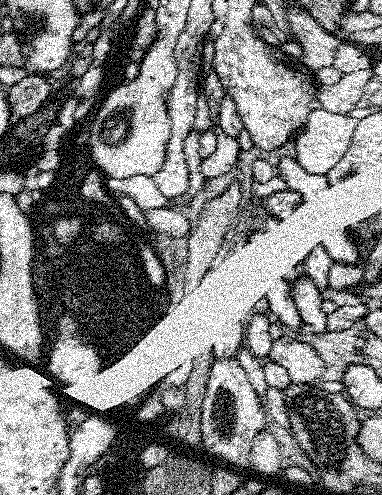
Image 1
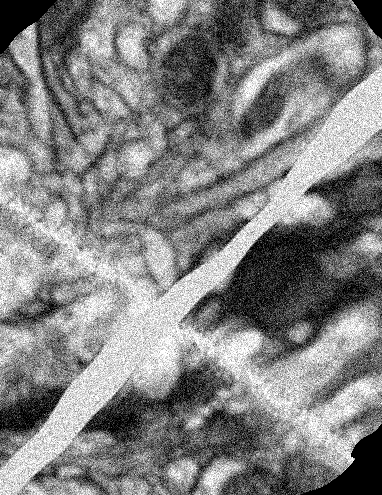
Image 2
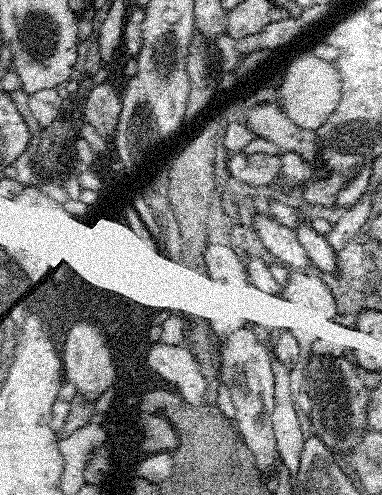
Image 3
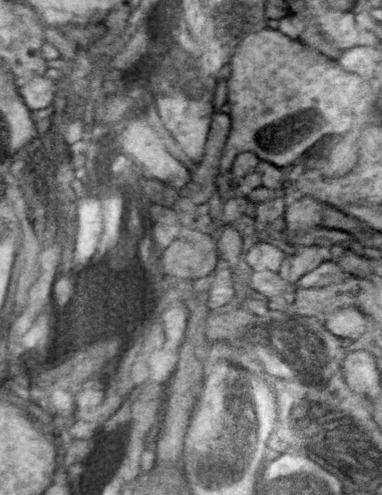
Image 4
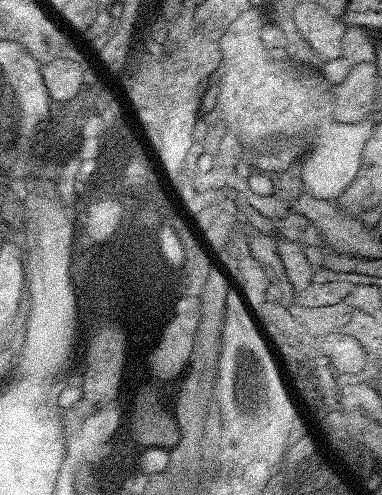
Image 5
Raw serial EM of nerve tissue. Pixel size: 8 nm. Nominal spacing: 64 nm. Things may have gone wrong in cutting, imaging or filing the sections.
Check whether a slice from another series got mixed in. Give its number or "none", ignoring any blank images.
none

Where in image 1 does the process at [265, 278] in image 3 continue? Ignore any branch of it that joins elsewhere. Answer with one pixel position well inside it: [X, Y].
[258, 342]

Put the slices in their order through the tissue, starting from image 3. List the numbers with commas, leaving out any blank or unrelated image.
3, 1, 5, 2, 4

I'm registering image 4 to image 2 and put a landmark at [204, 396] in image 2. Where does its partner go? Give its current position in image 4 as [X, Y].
[89, 157]

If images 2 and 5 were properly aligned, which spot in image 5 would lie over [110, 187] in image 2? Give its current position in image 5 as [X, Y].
[246, 235]

